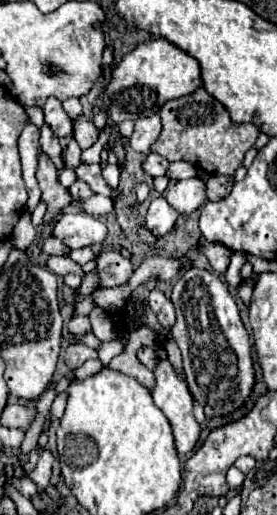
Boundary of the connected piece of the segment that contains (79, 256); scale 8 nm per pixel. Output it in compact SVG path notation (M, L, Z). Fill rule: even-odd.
M80 248L80 250L72 250L70 252L70 258L76 262L76 264L86 264L86 262L90 262L92 258L94 258L94 252L92 252L92 248Z

